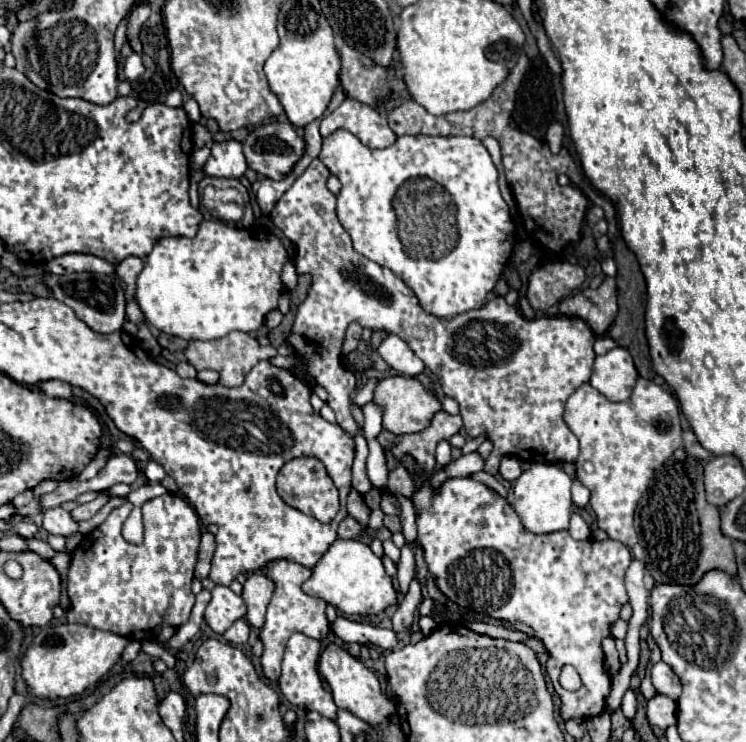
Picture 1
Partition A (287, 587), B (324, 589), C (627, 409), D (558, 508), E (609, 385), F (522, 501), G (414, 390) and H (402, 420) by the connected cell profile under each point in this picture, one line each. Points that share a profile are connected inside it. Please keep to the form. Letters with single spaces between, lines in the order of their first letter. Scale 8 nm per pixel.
A
B
C
D F
E
G H

